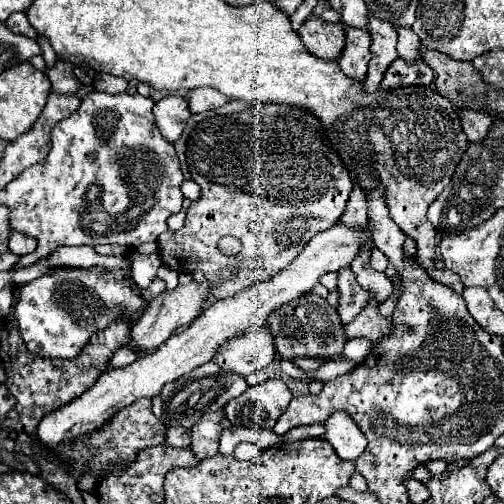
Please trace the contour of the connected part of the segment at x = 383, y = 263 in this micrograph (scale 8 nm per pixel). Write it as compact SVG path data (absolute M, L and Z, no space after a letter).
M373 248L371 250L371 256L369 256L369 264L371 264L371 268L373 270L377 270L377 272L385 272L385 268L387 268L387 258L385 258L385 254L379 250L379 248Z

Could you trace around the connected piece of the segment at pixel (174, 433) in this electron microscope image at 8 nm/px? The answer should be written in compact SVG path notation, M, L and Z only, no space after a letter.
M167 428L165 430L165 442L169 446L191 446L191 432L187 428Z

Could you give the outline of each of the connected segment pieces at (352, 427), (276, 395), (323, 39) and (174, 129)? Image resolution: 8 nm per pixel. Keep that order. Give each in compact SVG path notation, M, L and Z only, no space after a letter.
M335 412L327 418L325 440L335 448L337 456L341 456L343 460L357 460L367 446L363 432L345 412Z
M265 380L229 400L225 414L235 428L273 428L277 418L287 410L291 398L293 394L283 380Z
M311 16L301 24L297 34L313 56L335 60L335 58L339 58L339 54L343 50L345 32L343 32L343 24L339 24L339 22L331 24L319 16Z
M167 96L153 106L153 116L155 116L155 126L159 128L163 138L173 144L183 134L185 122L191 116L191 112L183 98Z

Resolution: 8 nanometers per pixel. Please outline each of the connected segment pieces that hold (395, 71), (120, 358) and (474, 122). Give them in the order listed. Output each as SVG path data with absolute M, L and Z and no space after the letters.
M397 58L391 68L387 68L385 76L383 76L383 82L381 86L383 88L397 88L397 86L405 86L405 84L425 84L429 86L433 82L435 74L433 70L423 64L421 60L413 60L413 62L407 62L403 58Z
M123 346L123 348L119 348L119 350L113 352L111 360L107 362L107 368L123 368L123 366L131 364L131 362L137 360L137 358L139 358L139 352L135 352L135 350Z
M461 108L461 120L463 120L463 132L467 134L469 142L485 140L493 124L493 118L489 114L473 112L469 108Z

